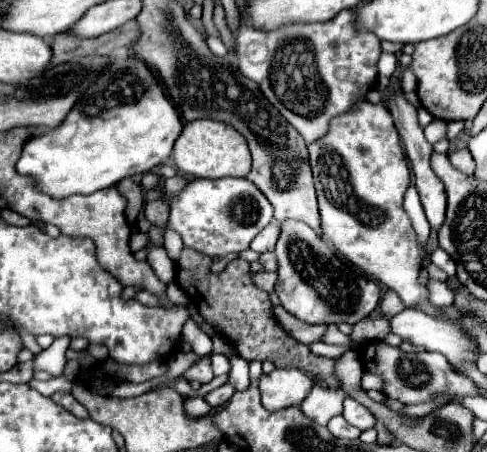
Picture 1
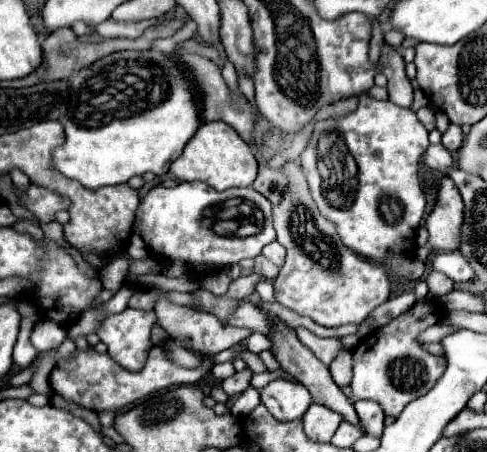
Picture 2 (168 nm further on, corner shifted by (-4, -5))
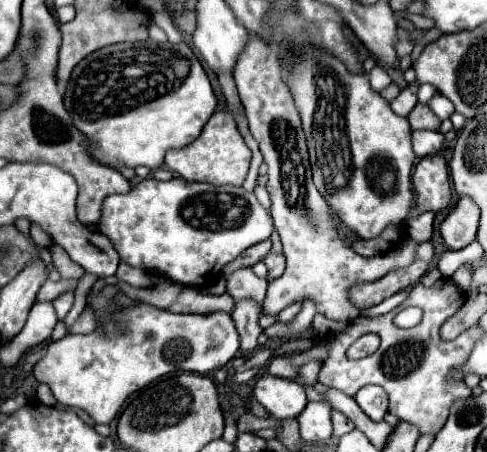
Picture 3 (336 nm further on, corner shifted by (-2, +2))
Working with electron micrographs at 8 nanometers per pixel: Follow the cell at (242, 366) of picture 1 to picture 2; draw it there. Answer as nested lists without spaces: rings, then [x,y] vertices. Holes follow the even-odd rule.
[[[248,388],[246,392],[242,392],[242,394],[232,402],[230,412],[232,412],[234,418],[244,418],[244,416],[248,416],[258,404],[260,404],[258,390],[256,390],[256,388]]]

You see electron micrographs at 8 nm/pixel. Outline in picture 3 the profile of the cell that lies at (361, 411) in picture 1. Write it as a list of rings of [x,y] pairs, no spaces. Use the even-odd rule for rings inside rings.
[[[366,385],[354,395],[358,407],[372,419],[372,421],[382,421],[384,413],[388,411],[388,397],[384,389],[378,385]]]

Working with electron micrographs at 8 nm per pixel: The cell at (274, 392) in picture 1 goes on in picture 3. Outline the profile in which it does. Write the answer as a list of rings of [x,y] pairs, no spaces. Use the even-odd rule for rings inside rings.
[[[270,373],[256,379],[254,399],[276,419],[298,417],[308,403],[304,385]]]

